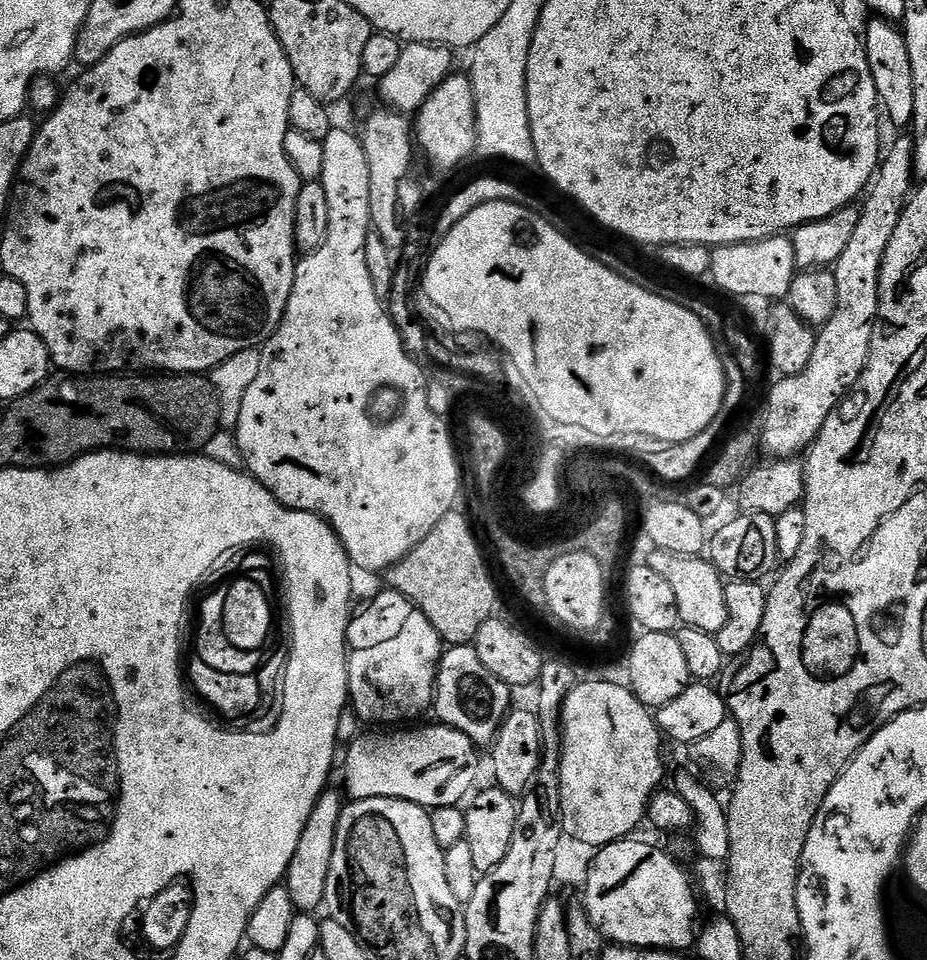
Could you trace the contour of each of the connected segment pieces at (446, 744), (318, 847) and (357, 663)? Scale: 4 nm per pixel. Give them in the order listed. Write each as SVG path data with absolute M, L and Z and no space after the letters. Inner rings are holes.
M433 723L433 728L416 728L411 730L388 730L385 736L368 736L362 734L352 744L347 745L348 757L344 760L344 784L348 787L347 795L352 800L366 798L394 798L414 802L427 808L455 808L469 799L468 791L476 784L476 775L480 772L478 746L469 736L457 728L447 728L442 723Z
M325 790L318 798L314 806L310 818L306 822L306 826L302 830L302 836L298 842L298 850L294 854L294 858L288 867L288 875L286 877L286 887L288 893L292 898L292 905L297 908L301 913L312 914L317 910L316 907L321 907L324 904L324 895L326 894L326 882L330 874L330 862L334 854L334 842L336 841L336 831L340 825L340 814L344 811L346 803L345 797L339 796L336 792Z
M417 612L404 627L397 641L384 644L372 652L348 653L348 694L350 706L368 724L408 726L424 711L433 707L436 699L436 672L440 657L446 651L438 630L430 626L426 614Z

